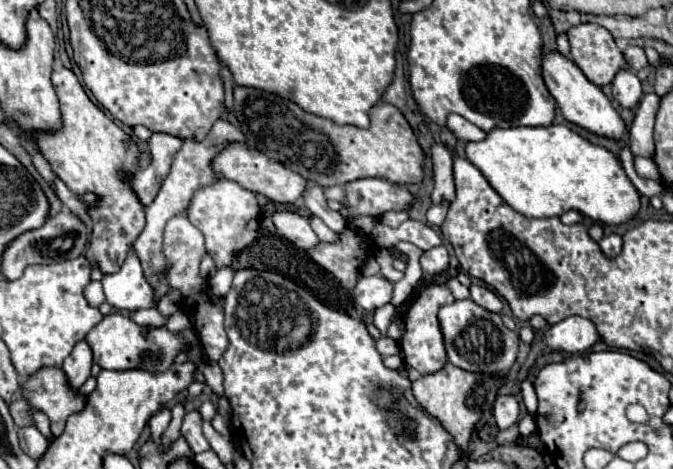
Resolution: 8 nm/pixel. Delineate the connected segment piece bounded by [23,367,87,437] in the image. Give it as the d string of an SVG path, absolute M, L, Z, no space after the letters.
M45 367L39 369L23 383L23 393L29 399L31 407L43 411L51 421L53 435L61 435L65 429L65 421L71 413L83 411L85 395L79 389L73 389L67 381L63 369Z

